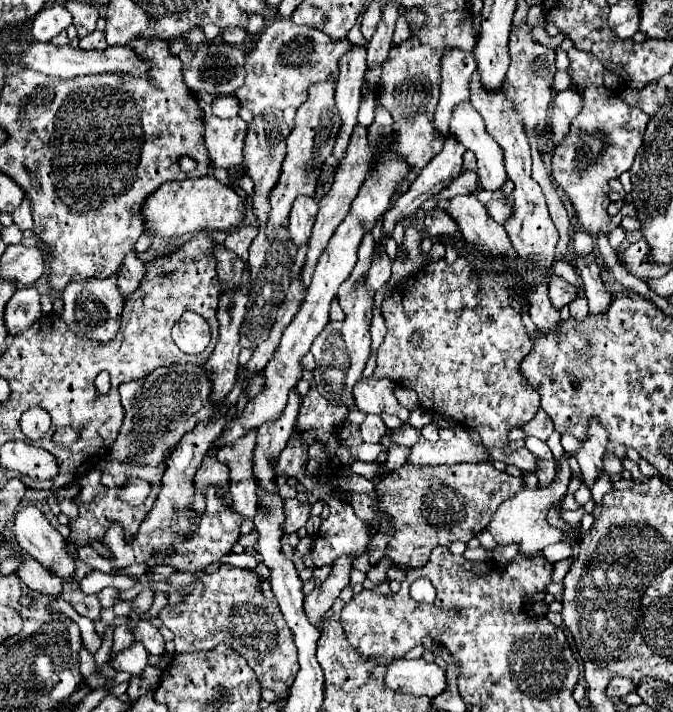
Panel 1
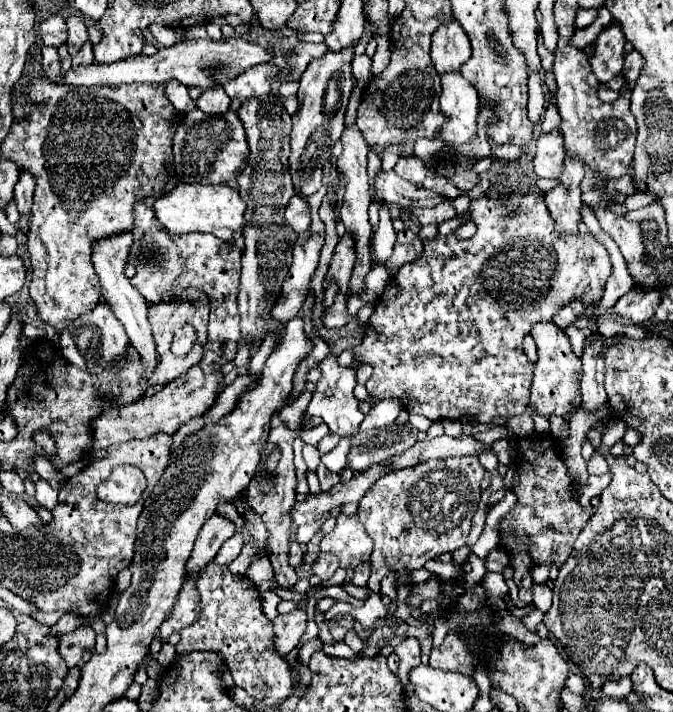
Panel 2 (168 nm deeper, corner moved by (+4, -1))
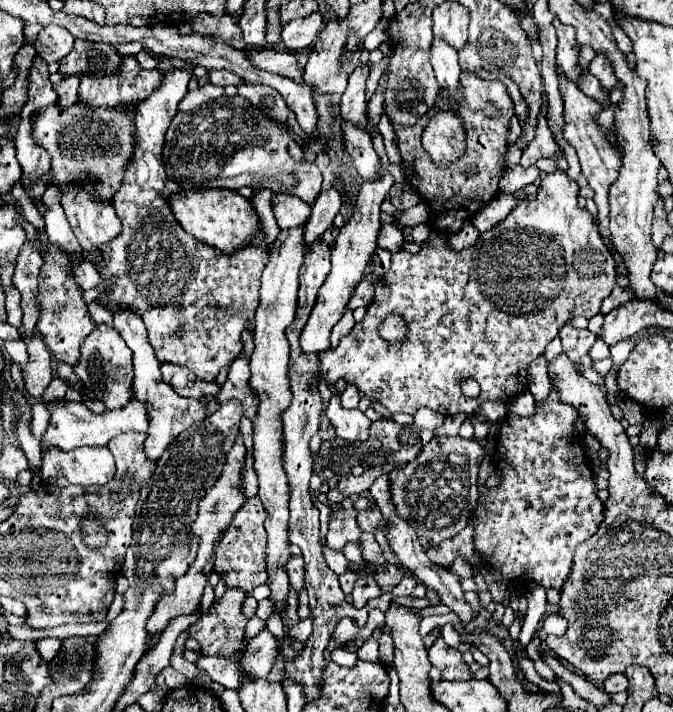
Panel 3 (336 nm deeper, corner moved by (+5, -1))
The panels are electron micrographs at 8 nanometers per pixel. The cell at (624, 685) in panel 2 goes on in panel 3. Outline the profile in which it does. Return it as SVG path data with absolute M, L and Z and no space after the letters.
M612 674L604 682L604 690L612 696L616 692L624 692L628 688L628 678L624 674Z

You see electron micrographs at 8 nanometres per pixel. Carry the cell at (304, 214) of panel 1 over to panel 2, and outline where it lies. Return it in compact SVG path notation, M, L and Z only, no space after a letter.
M293 196L285 208L285 220L287 224L295 230L295 232L305 232L309 230L309 224L311 224L311 210L309 210L309 204L299 198L299 196Z

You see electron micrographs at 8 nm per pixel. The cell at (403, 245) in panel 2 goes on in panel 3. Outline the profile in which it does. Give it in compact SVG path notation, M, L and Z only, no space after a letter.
M384 224L382 230L380 230L380 236L378 236L378 246L388 250L390 254L396 254L404 248L404 234L398 226L392 226L392 224Z

